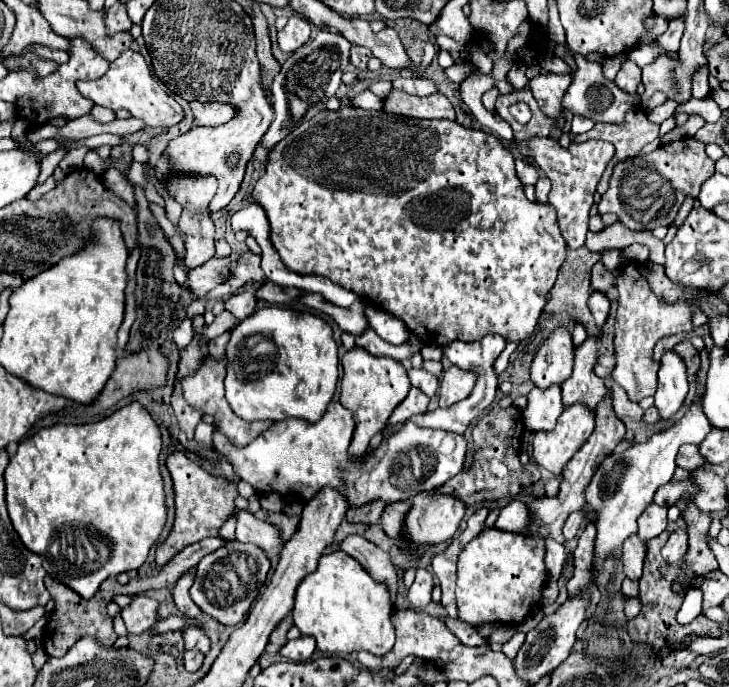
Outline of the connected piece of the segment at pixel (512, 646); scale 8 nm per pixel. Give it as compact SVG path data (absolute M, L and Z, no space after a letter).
M518 631L510 641L506 641L506 643L502 645L502 651L504 651L508 657L516 657L516 653L520 651L520 645L524 643L524 637L526 637L526 633Z

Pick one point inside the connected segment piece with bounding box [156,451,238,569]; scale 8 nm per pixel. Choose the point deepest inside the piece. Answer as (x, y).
(203, 503)

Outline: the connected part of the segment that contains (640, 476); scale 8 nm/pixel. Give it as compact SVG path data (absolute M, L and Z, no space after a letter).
M700 375L692 377L696 387L700 389L698 399L688 407L684 417L676 421L672 427L652 435L646 443L636 443L624 453L608 455L596 475L592 477L592 483L588 483L586 503L596 515L596 539L594 539L594 565L602 565L616 549L622 547L622 543L636 535L636 519L640 513L652 503L652 497L660 485L666 485L672 479L672 473L676 469L676 453L678 447L684 443L700 443L712 429L708 417L702 411L702 397L704 397L704 383L700 381Z

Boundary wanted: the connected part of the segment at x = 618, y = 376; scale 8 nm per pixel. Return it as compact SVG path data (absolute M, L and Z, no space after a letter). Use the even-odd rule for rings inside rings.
M626 263L616 273L618 273L616 275L616 289L620 291L620 297L618 297L616 337L614 337L616 367L614 367L612 379L628 393L630 401L638 403L640 399L656 393L658 365L652 361L654 345L658 343L658 339L662 339L666 335L690 331L692 329L692 321L690 321L692 309L688 305L684 305L682 301L666 303L666 301L658 299L650 291L648 281L642 277L636 263Z

